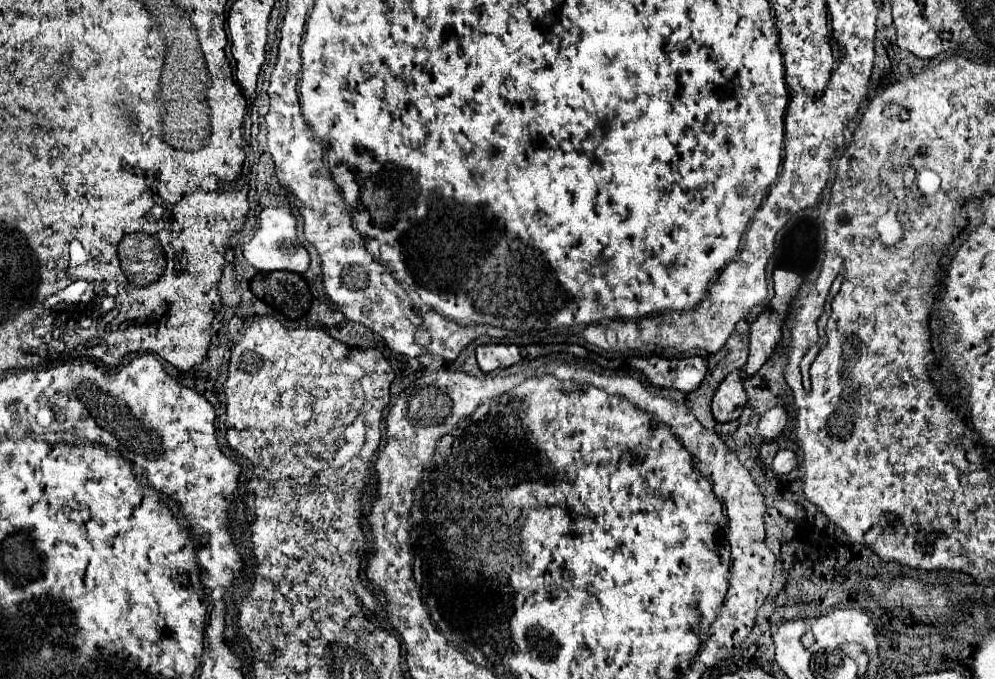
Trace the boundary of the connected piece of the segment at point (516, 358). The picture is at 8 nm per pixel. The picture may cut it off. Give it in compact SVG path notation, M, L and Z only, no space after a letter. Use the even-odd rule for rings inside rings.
M506 344L478 346L476 358L482 372L494 372L522 362L522 350L518 346L506 346Z

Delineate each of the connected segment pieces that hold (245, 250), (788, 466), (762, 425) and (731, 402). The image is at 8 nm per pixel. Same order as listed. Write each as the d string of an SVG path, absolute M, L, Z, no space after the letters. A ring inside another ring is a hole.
M268 206L260 212L260 224L254 236L242 246L242 254L250 266L262 272L274 272L274 270L286 270L302 274L308 268L308 252L296 238L296 218L290 214L284 206Z
M780 450L772 462L772 470L780 472L780 474L788 474L792 468L796 466L796 456L792 450Z
M776 406L776 408L768 410L768 412L760 418L760 422L758 422L758 438L760 438L762 442L772 442L772 440L776 440L776 438L780 436L780 432L782 432L784 424L786 424L786 412L784 412L784 408Z
M732 372L724 378L722 386L718 386L712 398L712 414L716 422L732 422L738 420L742 408L746 404L746 392L742 388L740 372Z

